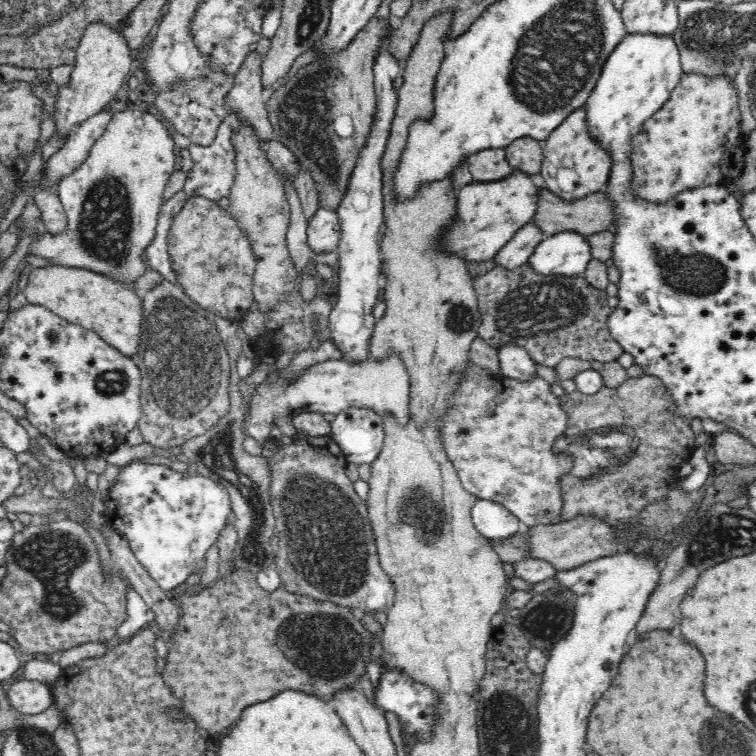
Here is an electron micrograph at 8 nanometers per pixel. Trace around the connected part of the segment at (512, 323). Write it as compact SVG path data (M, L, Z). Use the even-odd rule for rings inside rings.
M530 262L506 269L498 263L486 274L473 276L474 290L478 297L481 323L478 336L496 348L500 343L516 343L527 350L533 361L546 367L555 368L562 358L580 358L580 360L599 360L602 363L616 360L624 354L624 347L614 339L608 318L612 308L608 306L606 289L594 287L583 275L542 274L536 271ZM580 346L609 346L610 352L574 352Z

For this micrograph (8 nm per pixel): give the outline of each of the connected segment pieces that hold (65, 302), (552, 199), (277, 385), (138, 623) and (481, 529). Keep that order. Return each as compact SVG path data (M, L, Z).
M48 265L30 269L24 294L28 302L50 307L54 314L68 322L94 331L122 354L132 357L138 352L144 320L143 300L130 284L86 267Z
M544 188L540 190L538 210L536 210L536 216L532 218L532 221L538 223L540 229L548 237L569 230L578 231L578 233L588 236L613 230L616 225L616 211L614 211L614 203L610 199L610 193L606 193L606 188L574 200L564 199L551 193L548 188Z
M392 351L387 357L378 357L374 359L372 356L352 361L352 359L326 360L318 365L311 367L305 374L290 387L286 387L280 381L282 370L273 371L268 378L258 386L252 393L250 404L253 404L252 417L247 429L247 437L256 441L258 445L265 445L270 438L269 435L274 428L274 420L277 416L296 416L297 412L318 412L319 414L334 414L348 408L368 408L370 411L378 414L384 419L384 416L391 416L402 429L408 426L408 422L412 422L410 408L411 384L409 381L409 372L406 369L406 363L402 357Z
M114 565L114 569L116 569L116 571L118 571L118 573L120 573L120 577L124 577L124 582L128 583L128 587L130 587L130 590L128 590L128 595L127 595L127 607L126 607L126 616L125 619L118 625L118 628L116 628L116 636L120 636L120 638L126 638L126 636L132 636L132 634L136 634L138 633L140 630L142 630L146 624L153 622L156 620L156 618L154 618L154 614L152 614L152 612L150 612L150 609L146 606L146 603L144 602L144 599L131 588L131 584L129 584L129 582L127 582L127 578L125 578L125 576L123 576L123 574L121 574L121 571L119 570L120 568L118 568L118 566Z
M478 499L472 506L471 519L475 529L490 544L512 538L523 526L521 520L504 506L483 499Z

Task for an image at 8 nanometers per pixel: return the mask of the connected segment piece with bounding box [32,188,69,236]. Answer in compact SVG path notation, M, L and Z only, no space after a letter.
M38 190L32 199L40 205L40 217L47 232L52 236L66 232L69 220L56 190Z

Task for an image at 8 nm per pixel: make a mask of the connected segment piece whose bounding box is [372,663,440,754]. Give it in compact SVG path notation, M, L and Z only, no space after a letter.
M385 663L381 665L384 667L382 674L380 674L380 680L378 684L374 686L372 694L374 694L375 708L382 714L388 714L392 712L398 722L400 723L401 736L403 737L403 745L405 754L412 746L416 746L418 742L426 742L426 740L432 740L434 738L434 726L436 722L440 720L440 707L438 707L438 700L440 700L440 693L430 685L430 683L424 683L424 681L418 681L414 679L408 671L404 671L402 667L396 667L390 665L385 666Z

